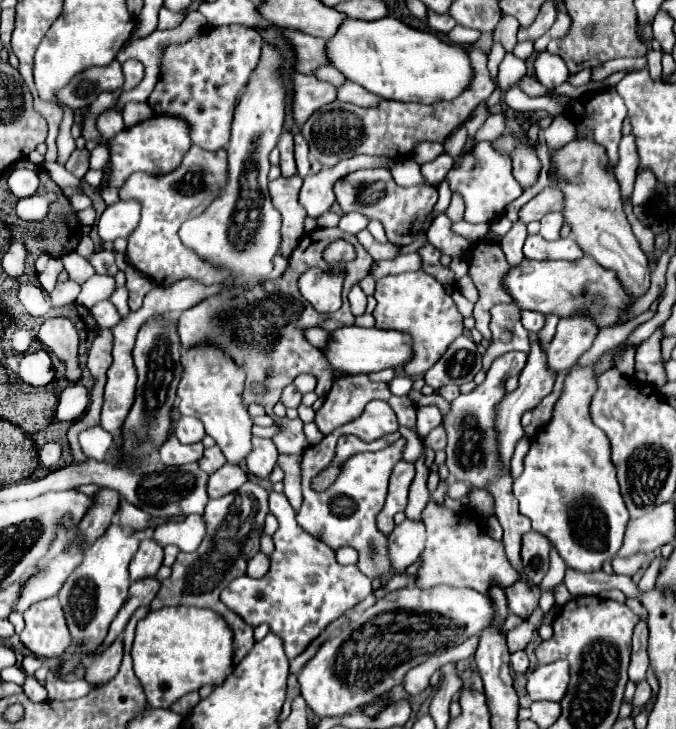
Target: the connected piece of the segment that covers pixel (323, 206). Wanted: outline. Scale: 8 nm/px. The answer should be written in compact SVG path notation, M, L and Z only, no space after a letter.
M352 156L340 160L332 168L322 168L318 174L308 174L300 190L300 204L306 208L308 216L320 218L336 202L332 190L336 180L360 168L376 168L376 166L392 166L392 160L384 156Z

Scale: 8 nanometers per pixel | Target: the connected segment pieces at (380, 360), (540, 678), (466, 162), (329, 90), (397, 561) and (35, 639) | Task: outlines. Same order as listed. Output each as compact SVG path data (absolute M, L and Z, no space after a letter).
M344 326L330 334L326 348L322 350L330 370L340 374L372 374L384 368L398 368L404 366L410 356L410 336L402 332L378 330L378 328L360 328L360 326Z
M564 660L538 666L528 674L528 694L532 700L560 702L564 698L564 692L568 690L568 680L570 668Z
M480 142L474 146L470 154L460 160L460 168L452 168L446 176L450 188L460 192L466 204L464 220L478 224L478 222L494 222L498 220L506 206L520 196L520 184L512 176L512 162L508 154L502 154L494 148L492 142Z
M292 74L292 118L294 124L302 126L318 108L336 100L336 86L318 80L316 76Z
M404 520L390 534L390 560L394 572L402 574L410 564L414 564L426 542L426 528L422 520Z
M58 598L32 604L24 612L26 628L20 634L22 644L38 658L62 658L70 648L70 632Z

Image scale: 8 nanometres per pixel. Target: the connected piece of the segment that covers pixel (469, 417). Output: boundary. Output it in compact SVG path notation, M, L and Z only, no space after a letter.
M506 352L498 356L492 362L492 368L486 374L486 380L476 386L470 394L460 394L452 402L452 410L448 416L444 416L444 426L448 432L448 444L446 444L446 466L450 470L452 480L460 480L466 484L474 484L474 488L486 488L496 502L496 518L500 526L504 528L504 550L508 560L512 560L512 566L520 572L520 580L528 580L524 576L522 564L520 564L520 536L524 532L530 532L530 520L520 514L516 498L512 496L512 478L510 472L498 474L496 472L496 432L494 432L494 408L504 396L504 382L510 376L518 376L526 364L524 352Z

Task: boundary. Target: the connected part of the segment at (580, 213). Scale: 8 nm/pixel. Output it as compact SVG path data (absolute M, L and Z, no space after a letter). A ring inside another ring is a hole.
M574 140L552 154L552 164L560 174L560 180L556 184L562 188L566 200L564 222L570 224L574 240L602 268L612 270L620 280L624 292L638 300L650 288L650 266L646 254L640 250L630 222L626 220L618 182L614 174L606 170L604 148L596 146L592 140Z

